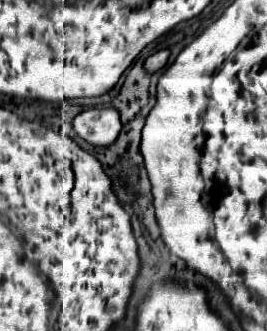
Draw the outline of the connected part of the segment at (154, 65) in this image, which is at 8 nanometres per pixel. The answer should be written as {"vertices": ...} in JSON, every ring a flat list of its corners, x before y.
{"vertices":[[161,49,161,51,157,51,157,53,153,53,153,55,149,55,149,57,145,59,145,69,147,69,149,73,157,73,159,69,165,67,167,59,169,59,169,49]]}

